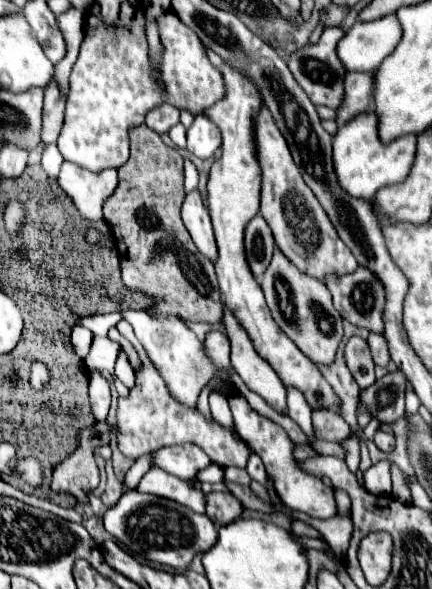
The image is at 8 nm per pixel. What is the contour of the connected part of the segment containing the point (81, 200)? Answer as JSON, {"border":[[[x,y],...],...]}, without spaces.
{"border":[[[64,161],[58,183],[64,193],[74,201],[82,217],[86,217],[88,221],[100,221],[104,199],[108,199],[118,185],[118,173],[116,169],[90,173],[88,169]]]}

